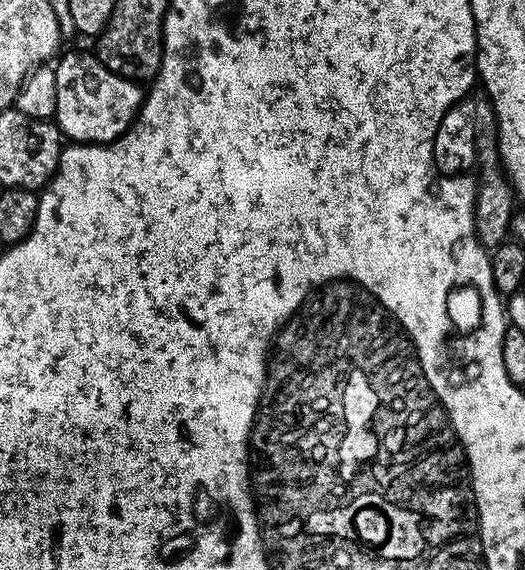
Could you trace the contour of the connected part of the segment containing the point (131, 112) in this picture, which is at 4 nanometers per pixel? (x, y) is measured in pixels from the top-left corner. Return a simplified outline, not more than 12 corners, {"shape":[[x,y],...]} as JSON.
{"shape":[[94,54],[54,64],[53,122],[72,144],[120,139],[145,91]]}

